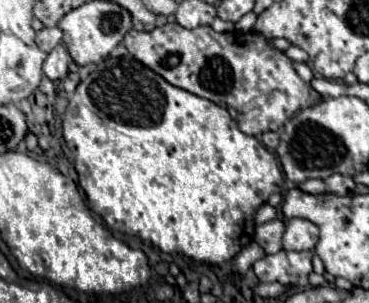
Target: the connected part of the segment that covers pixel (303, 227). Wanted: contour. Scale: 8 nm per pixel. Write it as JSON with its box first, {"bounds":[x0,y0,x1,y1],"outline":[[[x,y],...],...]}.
{"bounds":[284,219,318,251],"outline":[[[290,219],[284,231],[284,249],[286,251],[310,251],[316,247],[318,227],[306,219]]]}

